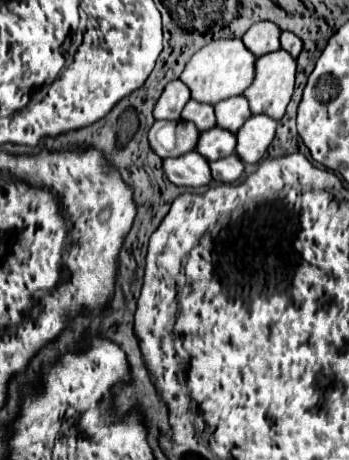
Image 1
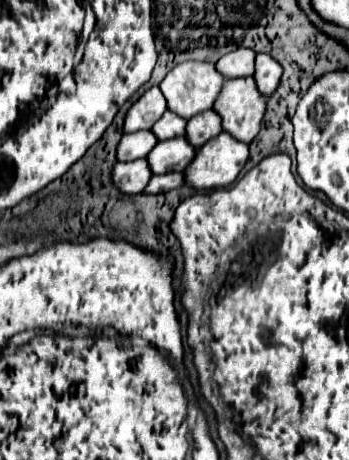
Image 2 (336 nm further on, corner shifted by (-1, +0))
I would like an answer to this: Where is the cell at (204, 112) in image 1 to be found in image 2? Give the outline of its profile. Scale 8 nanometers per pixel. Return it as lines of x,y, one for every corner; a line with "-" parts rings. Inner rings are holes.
164,112
158,124
150,128
150,132
154,132
154,136
162,142
176,136
184,136
184,128
186,128
186,120
182,120
180,116
174,116
174,112

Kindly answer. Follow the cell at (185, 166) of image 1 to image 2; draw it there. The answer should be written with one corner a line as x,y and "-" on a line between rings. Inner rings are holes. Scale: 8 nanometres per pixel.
144,158
134,162
118,162
112,168
112,184
124,194
140,194
142,186
148,184
150,176
152,172

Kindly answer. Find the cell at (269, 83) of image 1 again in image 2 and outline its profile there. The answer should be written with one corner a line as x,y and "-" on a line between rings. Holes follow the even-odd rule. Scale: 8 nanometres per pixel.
252,76
242,80
226,80
212,110
220,116
224,132
250,144
260,130
266,98
258,94

